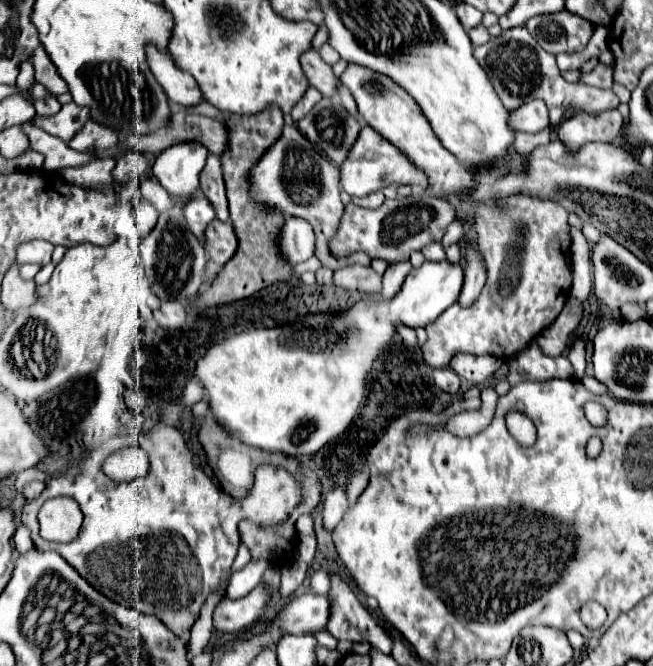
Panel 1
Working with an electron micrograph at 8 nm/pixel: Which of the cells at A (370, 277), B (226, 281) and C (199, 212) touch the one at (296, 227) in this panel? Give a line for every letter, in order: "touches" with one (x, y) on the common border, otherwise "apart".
A: apart
B: touches (276, 246)
C: apart

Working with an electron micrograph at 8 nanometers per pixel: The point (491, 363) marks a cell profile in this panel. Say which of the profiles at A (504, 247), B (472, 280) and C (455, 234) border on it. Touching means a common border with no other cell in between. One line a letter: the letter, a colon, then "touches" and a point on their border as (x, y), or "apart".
A: touches (476, 355)
B: apart
C: apart

